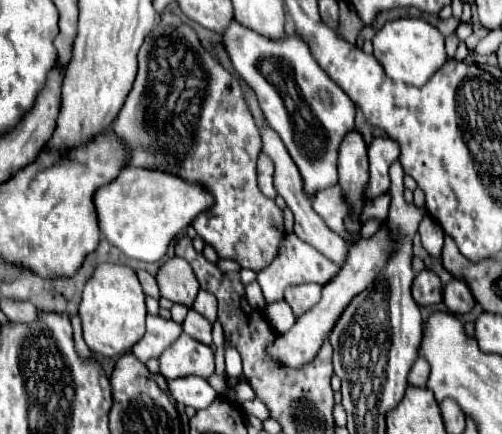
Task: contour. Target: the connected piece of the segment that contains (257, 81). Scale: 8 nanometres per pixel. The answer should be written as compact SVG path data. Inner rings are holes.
M233 21L229 25L229 29L225 31L223 45L225 45L235 69L239 71L239 75L255 89L259 105L261 105L267 121L283 139L289 155L293 157L293 161L303 177L307 195L315 197L321 189L333 187L337 183L337 151L339 151L343 137L353 131L353 121L355 121L355 105L347 97L347 93L335 81L331 81L331 77L327 77L327 73L323 73L323 69L319 69L319 65L315 63L313 55L307 49L307 43L301 37L285 37L281 41L273 41L273 39L263 37L263 35L243 27L241 23Z

